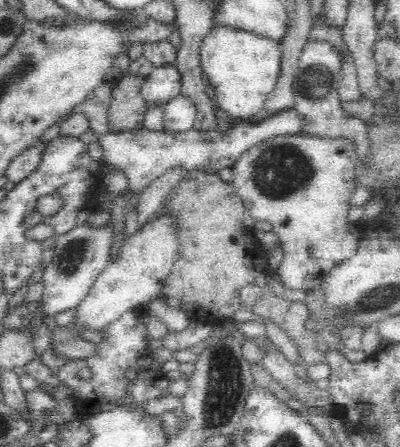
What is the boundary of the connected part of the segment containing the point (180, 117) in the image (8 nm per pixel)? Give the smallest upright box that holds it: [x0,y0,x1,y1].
[162,93,197,132]

